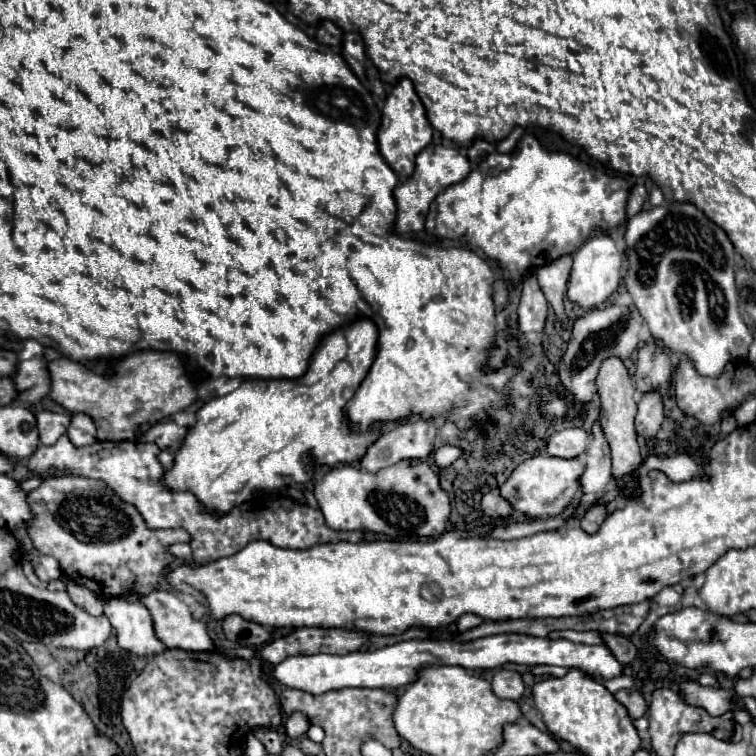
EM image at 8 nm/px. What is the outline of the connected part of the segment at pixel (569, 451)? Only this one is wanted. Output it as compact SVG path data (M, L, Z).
M565 428L547 438L547 454L557 458L577 458L585 452L589 434L583 428Z

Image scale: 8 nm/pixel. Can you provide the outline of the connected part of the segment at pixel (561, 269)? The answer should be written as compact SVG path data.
M561 256L555 262L537 270L539 286L545 294L545 298L549 300L549 304L553 306L557 322L563 330L569 328L569 316L565 314L565 306L563 306L563 296L567 290L569 272L571 272L571 256Z

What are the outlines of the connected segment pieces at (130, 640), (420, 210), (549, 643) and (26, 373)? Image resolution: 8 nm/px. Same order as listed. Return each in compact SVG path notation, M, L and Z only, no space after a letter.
M111 598L103 604L105 616L117 630L117 642L123 650L137 656L153 656L165 650L163 642L155 636L153 618L141 598L129 602L123 598Z
M427 146L419 156L415 164L415 174L403 182L399 188L395 188L393 196L397 202L397 218L395 218L395 234L403 236L409 232L423 230L423 218L427 216L427 210L431 206L431 198L435 200L437 194L441 194L447 186L461 182L471 172L469 160L459 154L457 148L445 148L445 146Z
M495 634L477 638L471 642L455 642L455 640L407 640L397 642L393 646L383 646L377 650L357 650L345 656L333 654L315 654L315 656L293 656L285 662L277 664L273 676L287 688L305 690L311 694L323 694L339 688L403 688L419 678L419 670L423 666L463 666L465 670L495 670L503 664L523 664L523 666L567 666L581 668L587 674L601 676L603 680L611 680L623 674L625 664L621 664L607 644L575 644L565 638L531 638L527 634Z
M33 356L31 360L19 362L13 380L19 388L21 402L41 400L51 390L51 378L47 374L47 362L43 356Z

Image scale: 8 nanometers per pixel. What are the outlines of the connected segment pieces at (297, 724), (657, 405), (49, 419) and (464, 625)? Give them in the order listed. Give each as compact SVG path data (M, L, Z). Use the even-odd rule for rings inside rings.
M291 714L285 722L285 730L291 738L297 738L297 736L305 734L307 728L309 728L309 722L307 722L307 718L303 718L303 714Z
M649 392L643 394L639 402L639 410L635 416L635 430L643 438L653 438L657 436L661 424L663 424L663 398L659 392Z
M41 410L37 414L37 426L39 426L39 436L41 444L55 444L59 436L63 436L69 428L71 416L69 414L57 414L49 410Z
M463 614L463 616L457 620L457 630L459 630L459 632L467 632L467 630L471 630L471 628L477 628L481 622L483 622L483 620L481 620L479 616L475 616L475 614Z

